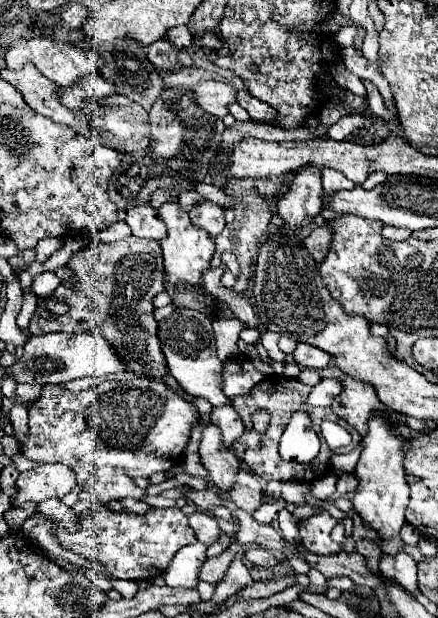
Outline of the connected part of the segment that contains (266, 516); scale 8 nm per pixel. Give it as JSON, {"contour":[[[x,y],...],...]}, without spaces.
{"contour":[[[280,499],[278,503],[262,503],[256,511],[254,511],[254,517],[260,521],[260,523],[272,523],[274,521],[274,517],[278,515],[278,511],[282,509],[286,505],[286,501],[284,499]]]}

